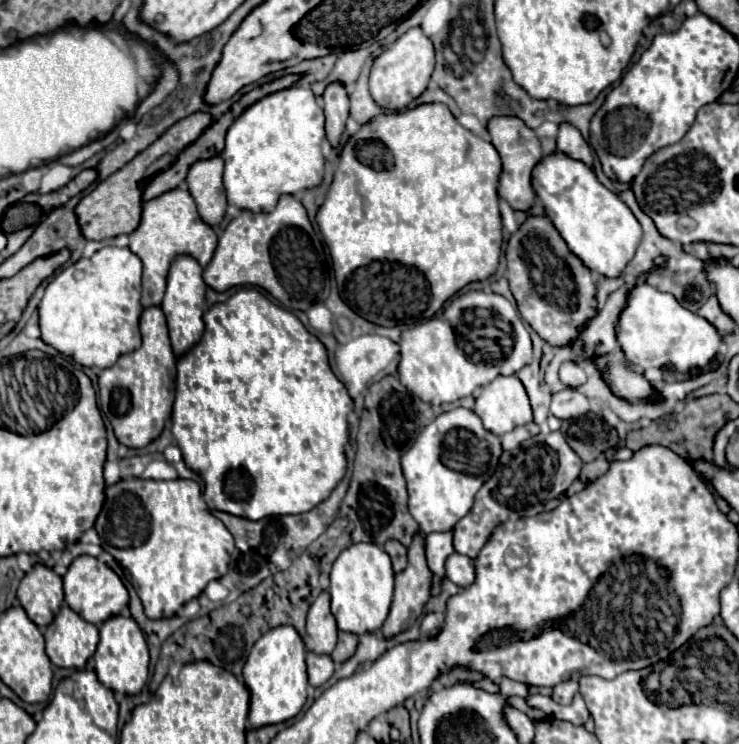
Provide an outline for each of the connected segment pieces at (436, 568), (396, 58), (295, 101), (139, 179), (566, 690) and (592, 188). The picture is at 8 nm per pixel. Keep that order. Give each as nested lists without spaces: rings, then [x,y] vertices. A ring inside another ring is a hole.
[[[432,532],[426,536],[426,558],[434,574],[432,594],[440,592],[440,580],[444,578],[444,560],[454,552],[452,532]]]
[[[410,28],[396,42],[392,42],[380,56],[374,58],[370,70],[370,94],[380,106],[400,110],[426,90],[432,70],[434,70],[432,40],[422,32],[422,28]]]
[[[290,86],[280,92],[268,94],[256,104],[248,106],[228,128],[226,146],[222,150],[224,168],[224,188],[228,202],[252,212],[272,212],[282,194],[296,194],[300,190],[318,186],[324,174],[324,156],[320,150],[324,138],[324,112],[316,102],[310,88]]]
[[[202,112],[178,120],[172,128],[168,128],[168,132],[164,132],[156,142],[152,142],[144,152],[140,152],[136,160],[130,160],[124,168],[120,168],[120,172],[114,172],[112,176],[108,176],[108,180],[100,182],[88,196],[84,196],[76,206],[82,236],[86,240],[108,240],[120,234],[134,232],[140,224],[140,212],[142,212],[142,200],[140,200],[142,184],[146,184],[150,176],[156,176],[164,168],[168,168],[176,160],[178,152],[184,150],[188,144],[192,144],[210,122],[212,118]]]
[[[568,680],[568,682],[562,682],[562,684],[554,686],[552,698],[554,698],[558,704],[570,704],[576,692],[578,692],[578,682]]]
[[[556,150],[534,166],[532,188],[568,248],[590,270],[602,276],[618,276],[624,270],[640,244],[642,228],[630,208],[612,190],[600,184],[592,168],[580,164],[580,160],[568,160],[564,152]]]

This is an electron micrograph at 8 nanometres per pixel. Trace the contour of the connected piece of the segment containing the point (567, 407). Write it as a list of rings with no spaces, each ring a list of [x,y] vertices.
[[[564,388],[552,396],[550,412],[562,420],[564,418],[578,418],[588,412],[588,398],[574,388]]]

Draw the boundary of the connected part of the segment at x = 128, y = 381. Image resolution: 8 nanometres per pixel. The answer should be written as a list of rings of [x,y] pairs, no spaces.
[[[160,306],[142,310],[140,334],[142,346],[122,354],[114,366],[104,368],[98,376],[100,408],[110,420],[118,442],[128,448],[144,448],[160,436],[164,422],[170,418],[176,390],[176,356]]]

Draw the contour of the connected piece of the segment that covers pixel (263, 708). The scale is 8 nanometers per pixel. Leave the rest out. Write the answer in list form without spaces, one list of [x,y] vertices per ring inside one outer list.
[[[290,624],[268,630],[248,654],[244,664],[244,684],[250,690],[250,724],[262,728],[268,724],[280,724],[294,718],[306,704],[308,674],[306,674],[306,646]]]

